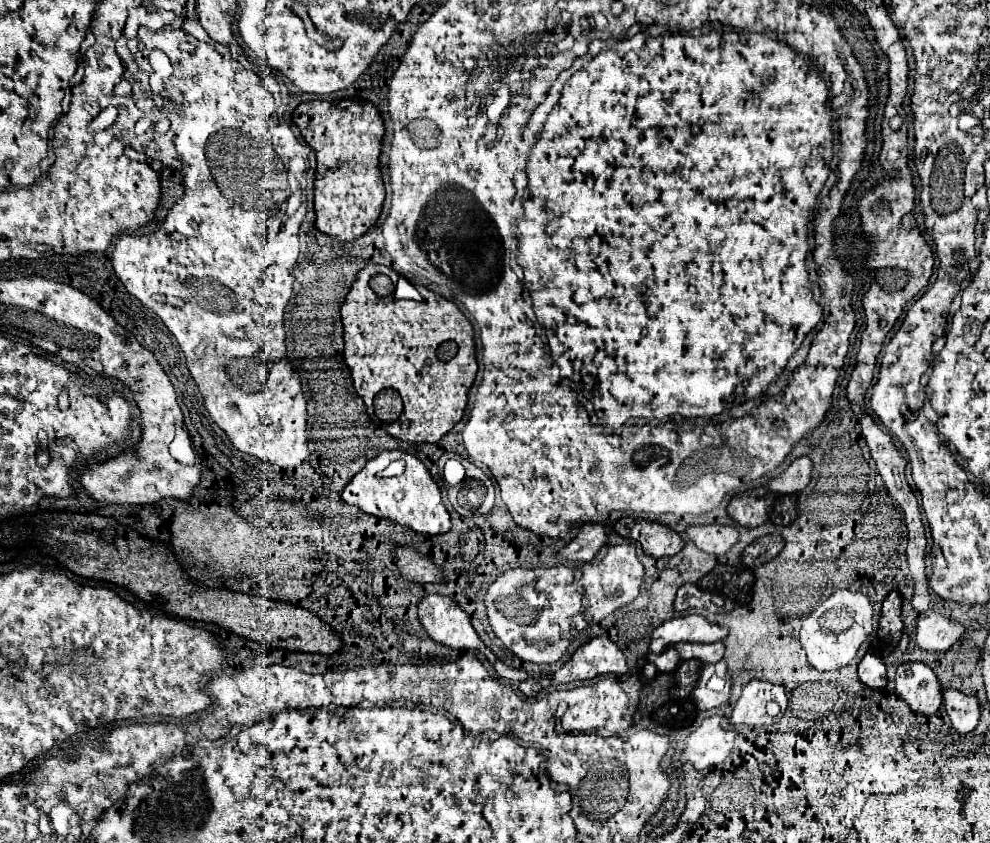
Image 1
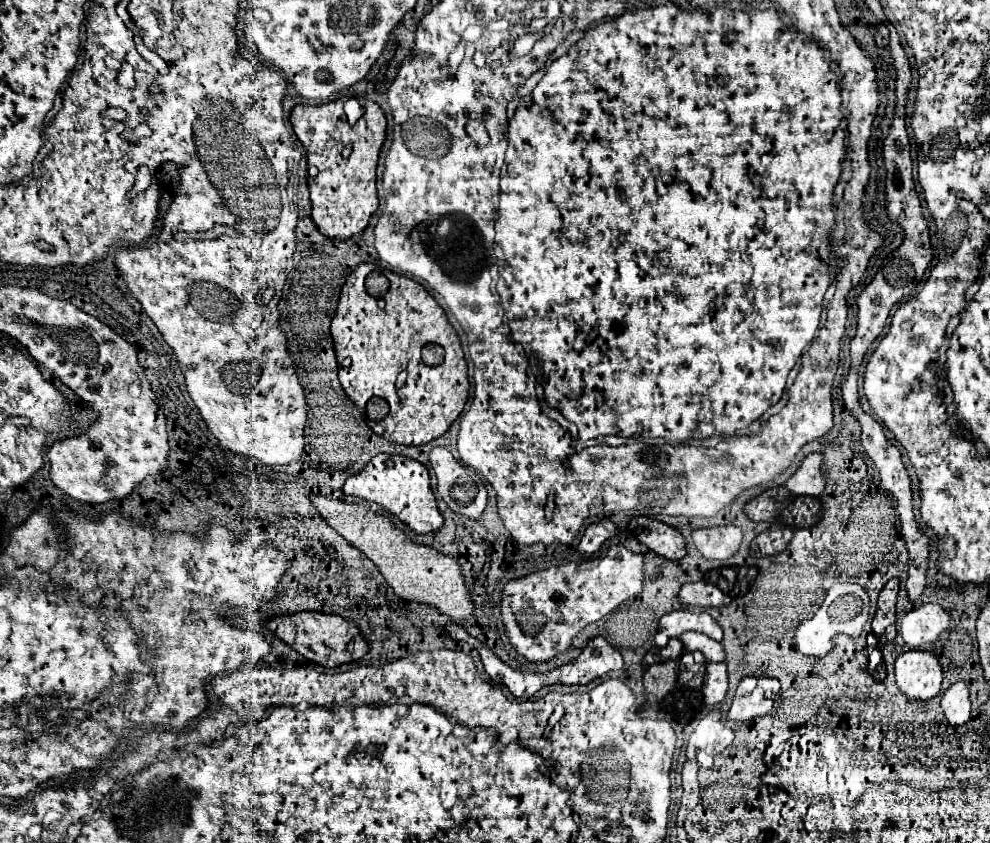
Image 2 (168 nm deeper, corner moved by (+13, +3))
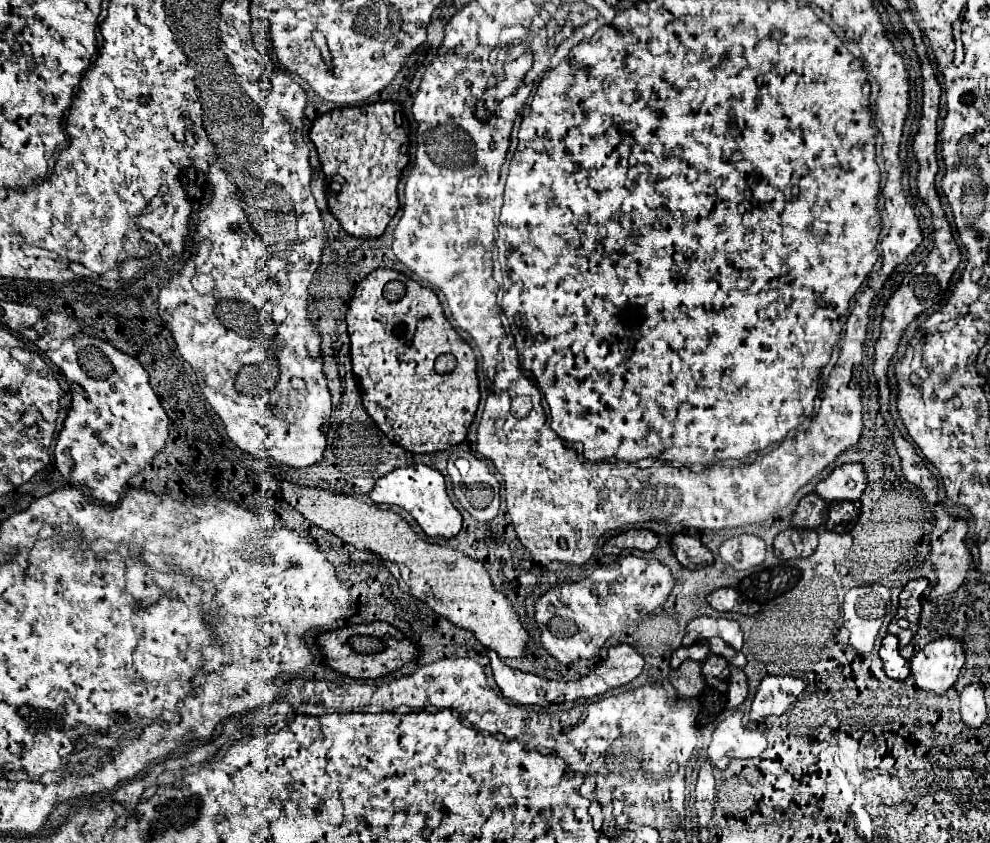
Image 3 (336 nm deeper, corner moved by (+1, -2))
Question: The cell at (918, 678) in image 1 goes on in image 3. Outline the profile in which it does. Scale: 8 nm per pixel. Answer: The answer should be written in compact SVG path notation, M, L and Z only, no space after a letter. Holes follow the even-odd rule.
M943 637L927 643L911 659L911 675L919 689L945 695L955 685L963 663L961 643L953 637Z

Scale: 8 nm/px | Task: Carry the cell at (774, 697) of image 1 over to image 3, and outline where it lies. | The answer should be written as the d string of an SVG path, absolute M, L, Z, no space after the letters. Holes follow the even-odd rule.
M791 675L785 677L765 677L753 697L751 703L751 721L761 721L769 715L783 715L785 709L799 697L799 693L807 687L801 679Z

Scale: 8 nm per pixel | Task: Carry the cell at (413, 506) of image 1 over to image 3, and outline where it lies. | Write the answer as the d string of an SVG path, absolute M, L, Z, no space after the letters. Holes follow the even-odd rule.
M427 465L397 467L391 473L377 479L375 487L369 493L369 499L375 505L397 505L405 509L407 513L413 515L413 519L429 537L455 537L461 531L461 515L447 497L443 475L433 467Z

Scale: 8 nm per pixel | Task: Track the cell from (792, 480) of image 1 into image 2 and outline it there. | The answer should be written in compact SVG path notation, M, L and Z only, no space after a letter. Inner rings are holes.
M809 454L799 470L785 482L797 496L819 496L825 490L825 476L823 476L823 454Z

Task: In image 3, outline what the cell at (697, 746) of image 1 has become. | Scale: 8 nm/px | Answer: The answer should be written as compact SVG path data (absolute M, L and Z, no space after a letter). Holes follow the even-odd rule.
M737 711L727 719L723 719L713 731L713 739L707 753L709 753L709 761L717 769L725 769L729 761L737 757L755 757L755 753L761 751L763 745L767 745L761 733L745 729L741 725L741 717L743 713Z

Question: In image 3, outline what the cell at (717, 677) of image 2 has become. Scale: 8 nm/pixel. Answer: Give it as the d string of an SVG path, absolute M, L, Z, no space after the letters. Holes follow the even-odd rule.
M731 669L729 677L729 689L727 689L727 703L725 709L735 709L739 707L747 697L747 677L741 669Z

